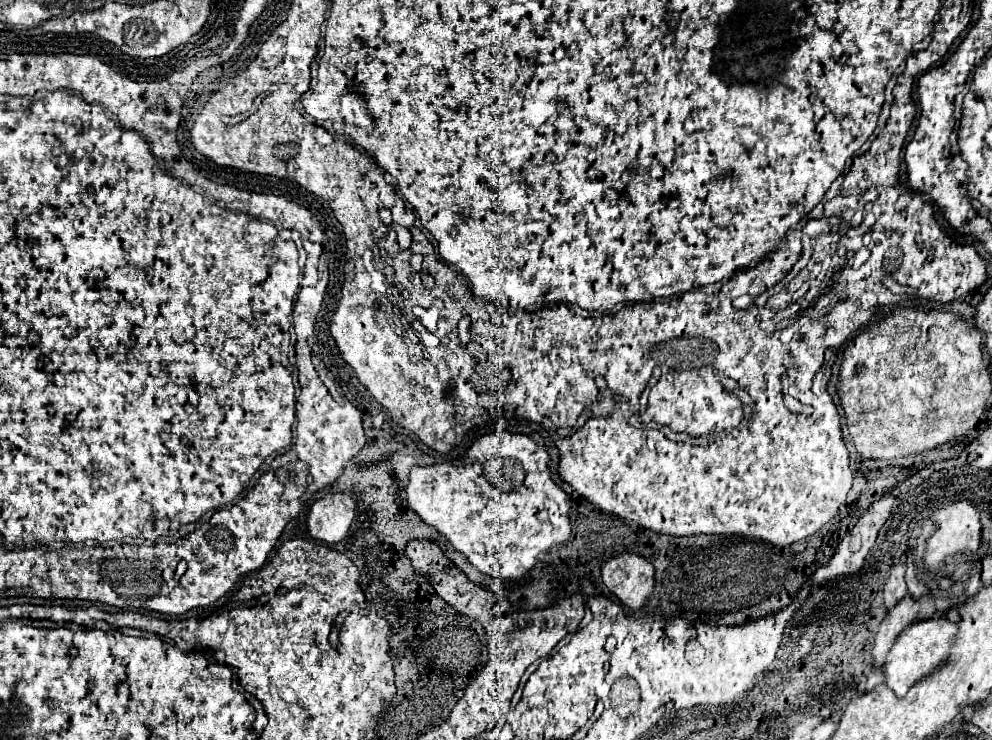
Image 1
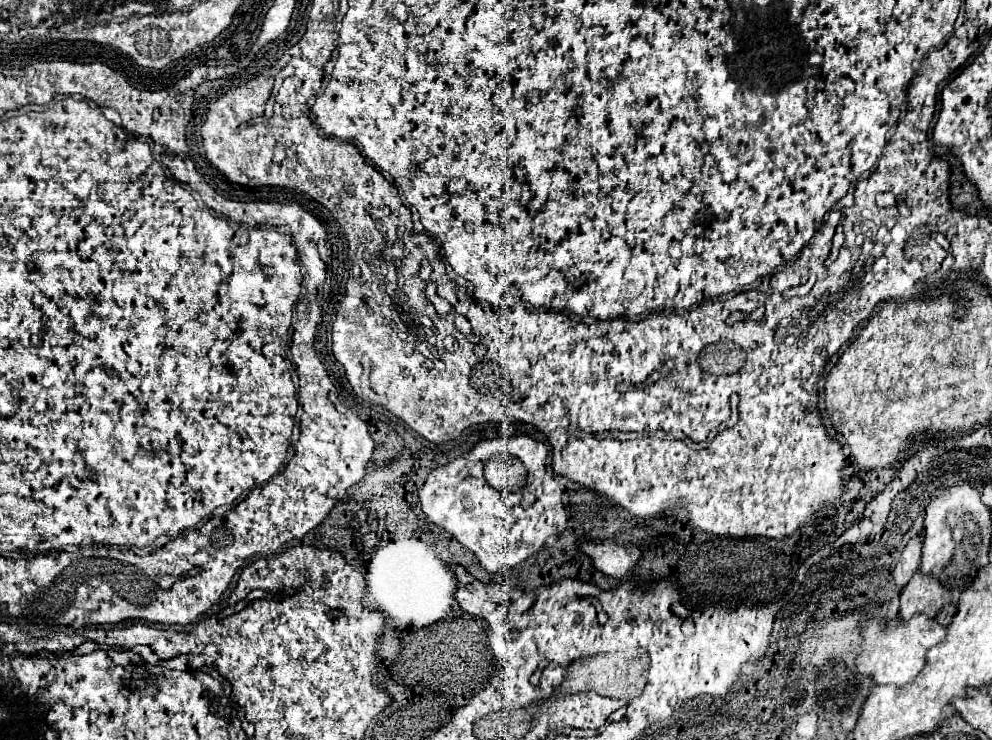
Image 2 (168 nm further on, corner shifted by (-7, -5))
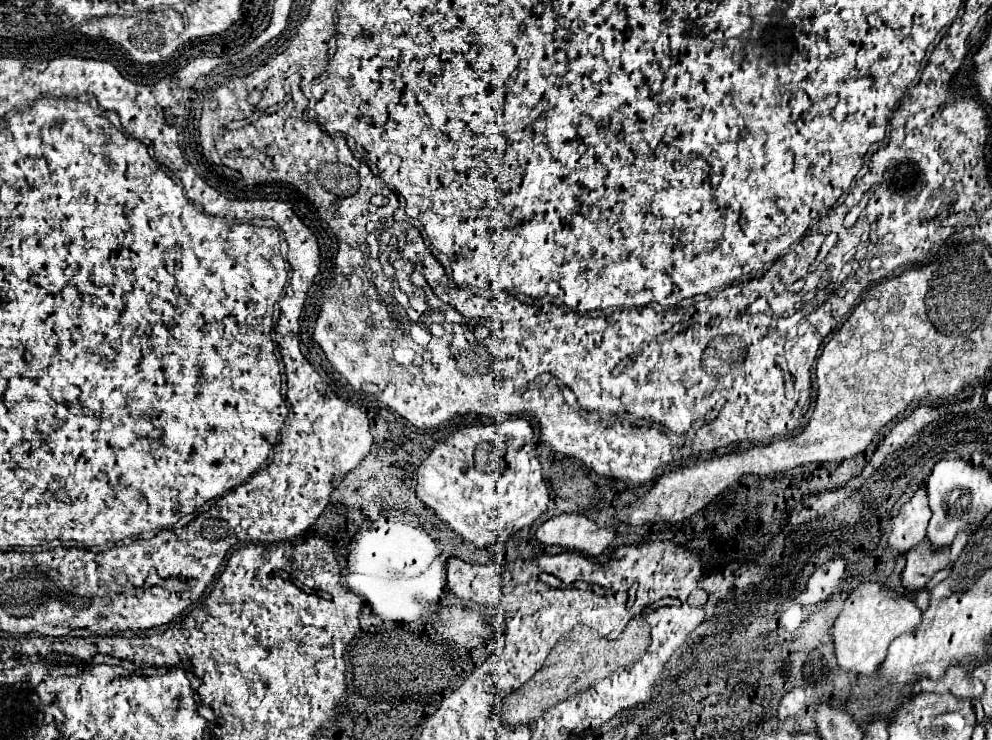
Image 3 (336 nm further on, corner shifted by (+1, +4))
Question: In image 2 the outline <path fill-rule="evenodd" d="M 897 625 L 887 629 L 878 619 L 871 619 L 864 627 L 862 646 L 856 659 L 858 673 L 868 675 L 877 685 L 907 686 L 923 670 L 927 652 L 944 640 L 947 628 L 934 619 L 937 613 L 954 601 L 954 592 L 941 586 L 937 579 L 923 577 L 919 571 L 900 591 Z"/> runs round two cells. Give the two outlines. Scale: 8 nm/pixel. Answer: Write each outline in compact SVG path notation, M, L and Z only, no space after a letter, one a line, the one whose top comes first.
M919 571L912 576L900 594L900 623L907 623L916 614L925 614L934 619L944 606L954 601L954 597L951 597L954 592L945 589L935 578L923 577Z
M916 614L907 623L899 622L892 629L887 629L878 619L871 619L864 627L856 670L871 677L877 685L907 686L923 670L928 650L942 642L945 635L947 628L925 614Z

